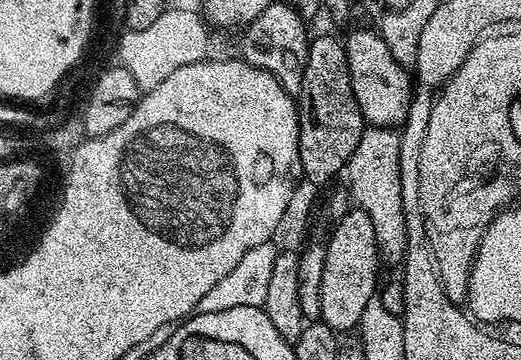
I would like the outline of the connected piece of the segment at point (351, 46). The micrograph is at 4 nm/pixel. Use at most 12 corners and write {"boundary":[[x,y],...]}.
{"boundary":[[375,29],[343,39],[368,126],[403,127],[414,78]]}

